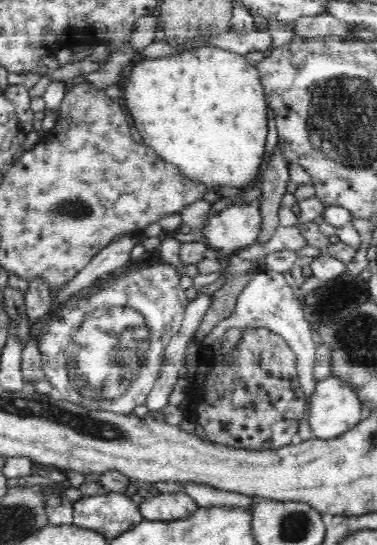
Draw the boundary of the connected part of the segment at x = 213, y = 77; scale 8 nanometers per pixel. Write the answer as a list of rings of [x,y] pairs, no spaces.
[[[194,46],[177,55],[140,56],[124,84],[124,104],[143,140],[159,158],[174,164],[191,182],[246,186],[260,176],[268,123],[265,90],[258,70],[245,57],[214,46]]]

